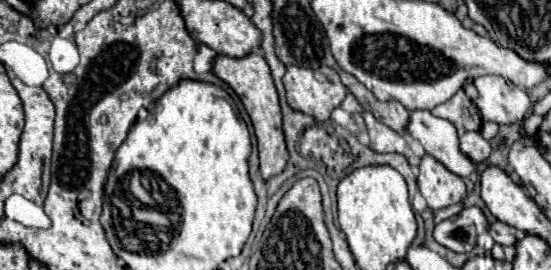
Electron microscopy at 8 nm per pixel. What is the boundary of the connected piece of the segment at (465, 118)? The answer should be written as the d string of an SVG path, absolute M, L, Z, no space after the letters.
M466 80L464 86L446 104L440 104L440 106L434 108L434 114L440 116L440 118L450 120L456 126L456 130L458 130L460 136L464 132L480 130L482 128L482 118L478 114L478 108L474 106L474 102L464 92L464 88L468 84L470 84L470 80Z

